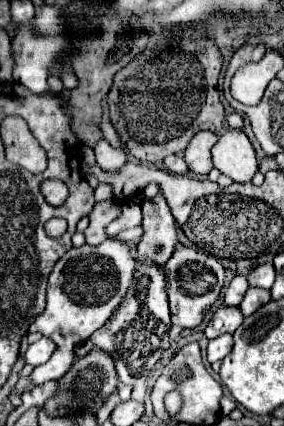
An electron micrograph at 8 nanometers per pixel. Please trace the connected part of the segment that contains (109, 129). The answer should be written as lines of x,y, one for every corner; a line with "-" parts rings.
104,106
104,114
102,114
102,130
104,130
104,138
115,148
121,148
122,144
112,124
110,124
109,110

